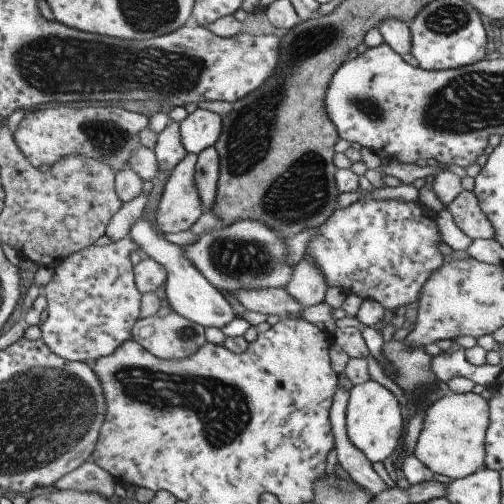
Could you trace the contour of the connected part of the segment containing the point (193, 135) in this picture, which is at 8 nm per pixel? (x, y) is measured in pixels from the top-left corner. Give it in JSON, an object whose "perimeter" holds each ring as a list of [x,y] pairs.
{"perimeter":[[[198,108],[182,124],[184,144],[190,153],[202,154],[214,147],[224,132],[225,117],[212,110]]]}

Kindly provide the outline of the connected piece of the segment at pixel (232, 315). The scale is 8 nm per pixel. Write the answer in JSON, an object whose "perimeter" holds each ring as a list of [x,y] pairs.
{"perimeter":[[[144,217],[139,219],[131,231],[131,237],[137,242],[138,246],[142,246],[144,256],[154,257],[168,267],[170,276],[165,292],[173,310],[206,328],[226,328],[230,322],[236,320],[237,315],[232,308],[232,304],[230,304],[230,300],[195,265],[193,249],[169,242],[164,238],[164,234],[159,231],[157,225],[154,227],[154,224],[151,224]]]}

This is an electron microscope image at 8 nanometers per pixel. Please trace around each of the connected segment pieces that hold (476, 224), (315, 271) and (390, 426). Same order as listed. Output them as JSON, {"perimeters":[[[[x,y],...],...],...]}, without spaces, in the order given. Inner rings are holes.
{"perimeters":[[[[462,191],[447,207],[456,226],[474,239],[494,239],[495,228],[484,214],[474,191]]],[[[308,253],[298,264],[295,278],[287,288],[290,294],[307,307],[323,302],[329,284],[319,264]]],[[[368,380],[360,385],[354,385],[349,392],[346,416],[346,434],[348,440],[374,462],[383,462],[386,458],[394,457],[400,450],[403,435],[401,405],[397,398],[382,384]]]]}

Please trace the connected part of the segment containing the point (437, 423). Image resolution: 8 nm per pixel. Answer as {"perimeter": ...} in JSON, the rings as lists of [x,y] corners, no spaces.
{"perimeter":[[[446,394],[424,412],[424,428],[413,454],[440,476],[461,479],[482,469],[485,464],[485,435],[490,423],[488,401],[481,394]]]}

